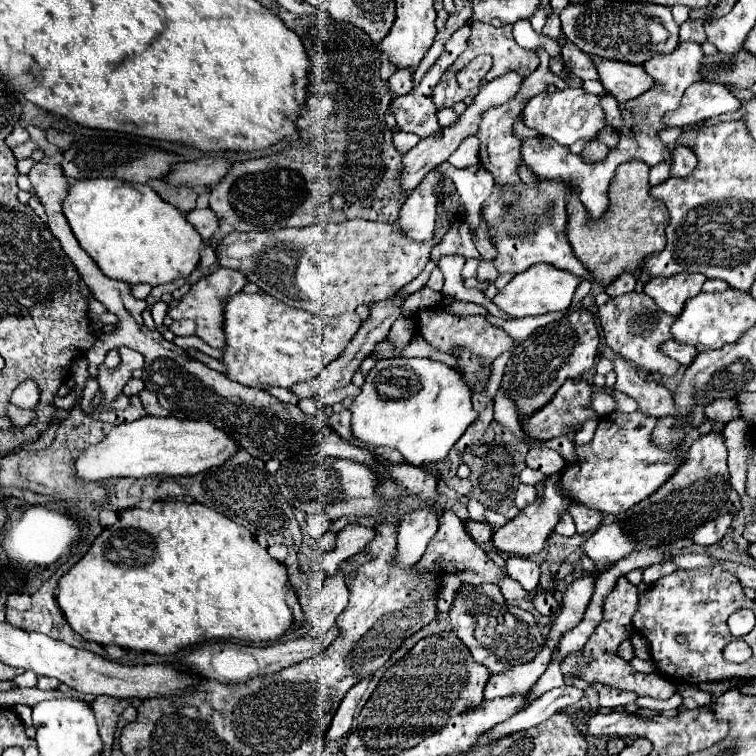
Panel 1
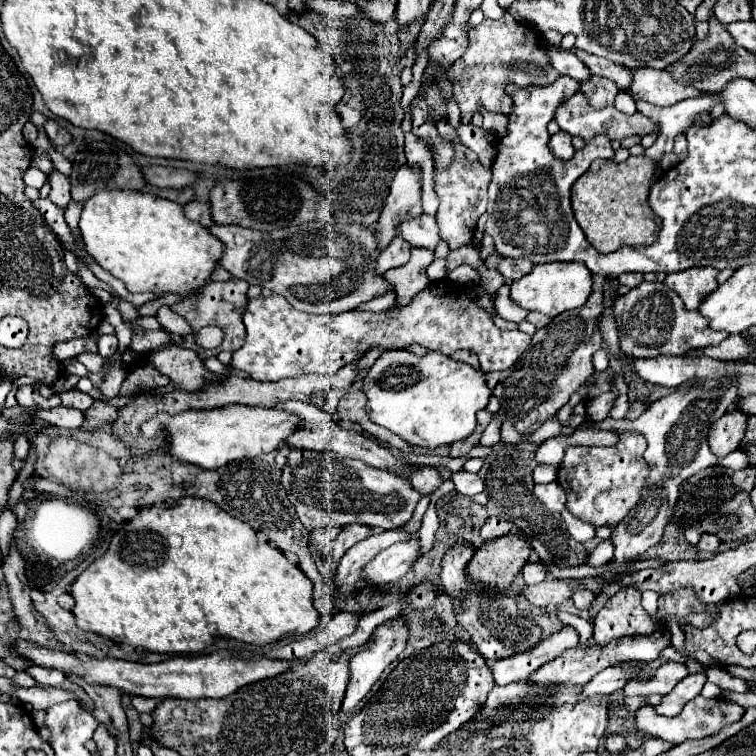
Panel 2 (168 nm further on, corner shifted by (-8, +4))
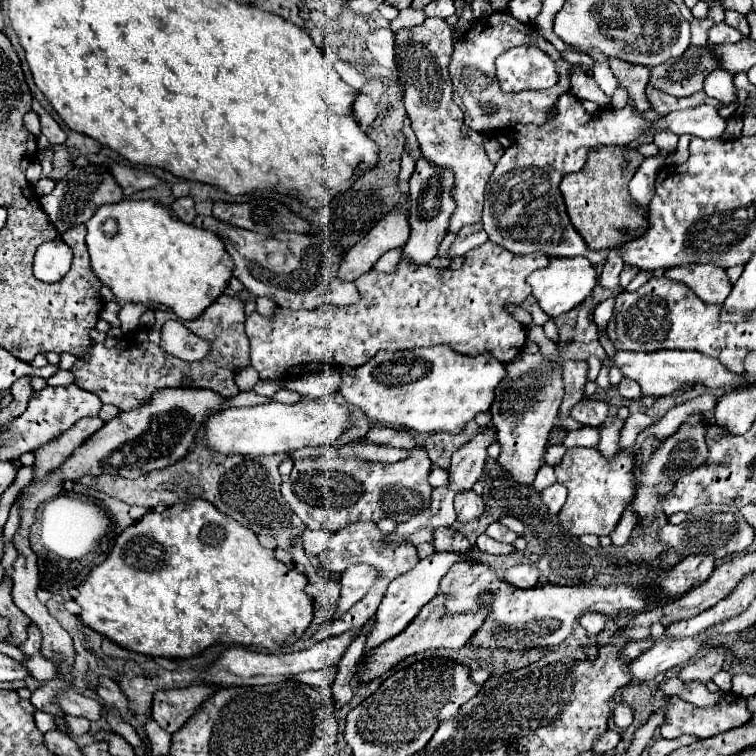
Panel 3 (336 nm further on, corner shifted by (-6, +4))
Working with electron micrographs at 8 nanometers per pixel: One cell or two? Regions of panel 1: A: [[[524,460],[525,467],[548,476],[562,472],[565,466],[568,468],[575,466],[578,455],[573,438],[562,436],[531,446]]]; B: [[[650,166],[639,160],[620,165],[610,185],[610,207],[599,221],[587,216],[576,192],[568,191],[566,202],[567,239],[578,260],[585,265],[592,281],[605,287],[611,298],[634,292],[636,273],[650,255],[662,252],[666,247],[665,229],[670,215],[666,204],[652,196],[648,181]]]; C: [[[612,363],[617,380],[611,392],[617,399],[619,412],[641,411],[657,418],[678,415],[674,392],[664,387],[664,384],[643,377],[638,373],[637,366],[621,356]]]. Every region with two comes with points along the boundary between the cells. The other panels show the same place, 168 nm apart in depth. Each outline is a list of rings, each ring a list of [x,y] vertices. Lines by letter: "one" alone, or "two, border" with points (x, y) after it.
A: two, border (545, 443), (564, 459), (565, 465)
B: two, border (635, 274), (623, 272), (605, 287)
C: two, border (612, 389), (621, 390), (628, 394), (637, 403), (638, 410)

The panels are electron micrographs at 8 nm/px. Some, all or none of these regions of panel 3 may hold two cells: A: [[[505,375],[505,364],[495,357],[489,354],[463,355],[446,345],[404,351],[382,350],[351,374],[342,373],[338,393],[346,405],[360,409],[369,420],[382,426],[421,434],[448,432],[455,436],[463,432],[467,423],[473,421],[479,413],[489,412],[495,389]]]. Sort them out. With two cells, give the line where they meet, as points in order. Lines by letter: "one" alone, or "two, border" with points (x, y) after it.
A: one

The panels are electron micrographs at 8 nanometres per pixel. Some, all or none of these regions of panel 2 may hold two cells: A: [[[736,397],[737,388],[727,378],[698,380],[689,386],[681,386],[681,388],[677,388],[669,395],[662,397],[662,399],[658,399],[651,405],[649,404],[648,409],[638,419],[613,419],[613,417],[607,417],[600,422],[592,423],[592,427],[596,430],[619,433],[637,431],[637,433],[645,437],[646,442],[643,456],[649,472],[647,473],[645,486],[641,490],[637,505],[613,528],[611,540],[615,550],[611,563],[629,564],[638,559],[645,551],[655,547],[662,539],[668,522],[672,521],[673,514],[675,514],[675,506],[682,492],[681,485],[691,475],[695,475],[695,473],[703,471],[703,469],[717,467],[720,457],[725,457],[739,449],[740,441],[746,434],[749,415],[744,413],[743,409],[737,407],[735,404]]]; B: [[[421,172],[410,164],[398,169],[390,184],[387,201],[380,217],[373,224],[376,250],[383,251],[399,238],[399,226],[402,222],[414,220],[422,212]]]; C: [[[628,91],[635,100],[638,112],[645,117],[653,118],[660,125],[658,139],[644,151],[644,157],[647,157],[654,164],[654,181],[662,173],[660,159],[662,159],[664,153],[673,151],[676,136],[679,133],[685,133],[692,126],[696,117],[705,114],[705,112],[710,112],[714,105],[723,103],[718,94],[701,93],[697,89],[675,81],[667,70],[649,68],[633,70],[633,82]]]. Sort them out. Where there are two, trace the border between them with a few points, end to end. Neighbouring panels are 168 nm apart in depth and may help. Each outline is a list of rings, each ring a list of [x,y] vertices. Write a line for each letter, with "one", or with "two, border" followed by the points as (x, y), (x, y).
A: two, border (736, 405), (720, 416), (709, 427), (706, 435), (709, 449), (718, 458)
B: one
C: two, border (701, 94), (683, 98), (677, 103), (664, 107), (658, 107), (641, 99), (635, 100)

